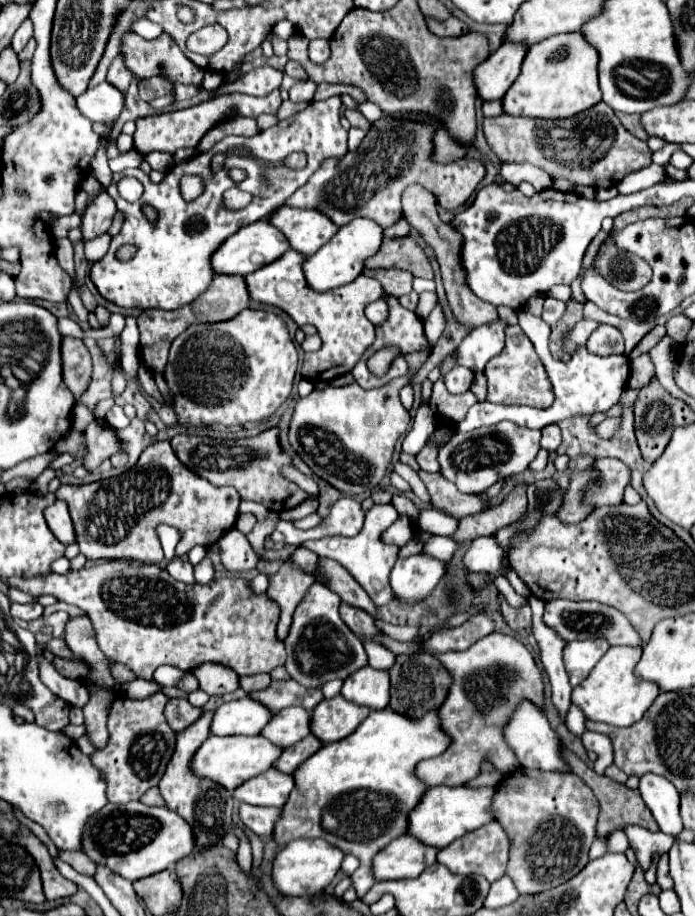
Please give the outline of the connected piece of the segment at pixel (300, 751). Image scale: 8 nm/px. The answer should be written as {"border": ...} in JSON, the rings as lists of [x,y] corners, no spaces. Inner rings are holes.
{"border":[[[307,735],[305,739],[301,739],[299,743],[291,745],[289,749],[283,749],[281,757],[275,761],[275,769],[279,769],[281,773],[293,773],[307,757],[311,757],[317,749],[321,747],[321,741],[317,741],[313,735]]]}

